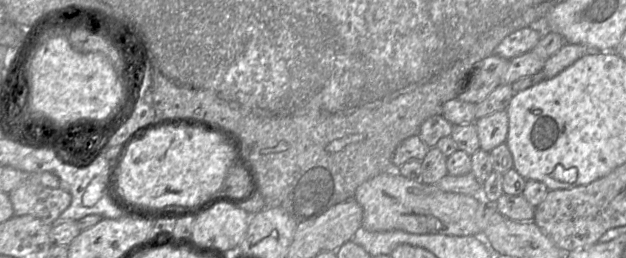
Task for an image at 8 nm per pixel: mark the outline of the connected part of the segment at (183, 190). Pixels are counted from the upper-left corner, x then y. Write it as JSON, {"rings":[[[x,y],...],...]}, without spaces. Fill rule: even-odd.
{"rings":[[[194,127],[142,130],[129,140],[120,158],[114,195],[120,204],[141,212],[196,205],[220,191],[232,158],[230,146],[212,132]]]}

